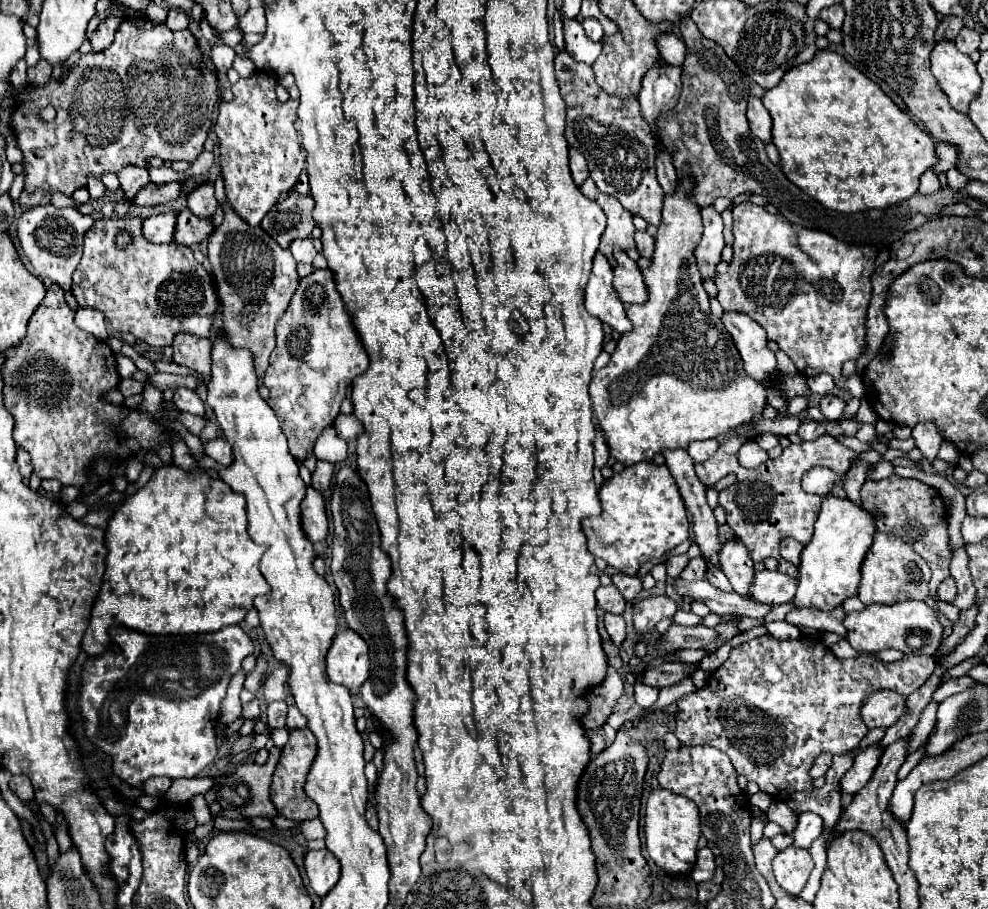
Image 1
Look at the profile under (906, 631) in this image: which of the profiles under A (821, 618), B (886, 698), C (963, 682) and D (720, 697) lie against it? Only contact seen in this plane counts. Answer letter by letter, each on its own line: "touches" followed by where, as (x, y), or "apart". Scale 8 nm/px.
A: touches (845, 626)
B: apart
C: apart
D: touches (920, 653)

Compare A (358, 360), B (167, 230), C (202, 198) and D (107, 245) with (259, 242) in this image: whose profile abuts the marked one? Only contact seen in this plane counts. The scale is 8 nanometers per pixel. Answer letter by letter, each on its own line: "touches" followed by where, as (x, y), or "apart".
A: touches (276, 329)
B: apart
C: touches (214, 194)
D: touches (214, 286)

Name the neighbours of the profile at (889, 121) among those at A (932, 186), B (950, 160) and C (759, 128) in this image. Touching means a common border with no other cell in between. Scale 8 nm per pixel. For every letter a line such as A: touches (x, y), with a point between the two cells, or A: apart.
A: touches (920, 177)
B: touches (937, 157)
C: touches (771, 119)

